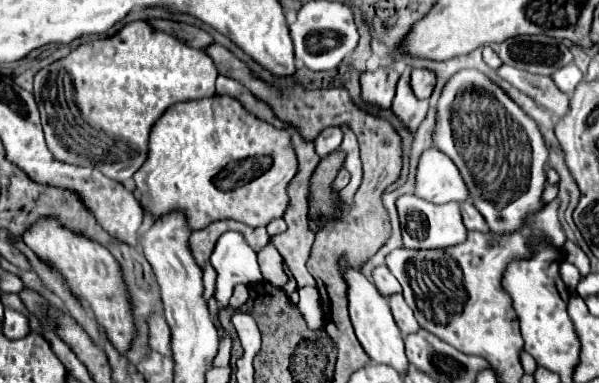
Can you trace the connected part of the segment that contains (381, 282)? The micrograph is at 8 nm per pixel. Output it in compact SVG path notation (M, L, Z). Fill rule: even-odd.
M379 265L379 267L373 269L373 283L385 297L389 297L391 293L399 291L399 281L391 275L387 265Z

